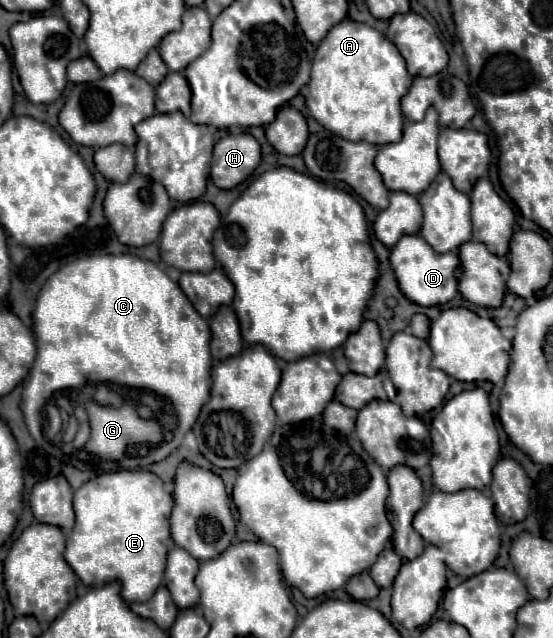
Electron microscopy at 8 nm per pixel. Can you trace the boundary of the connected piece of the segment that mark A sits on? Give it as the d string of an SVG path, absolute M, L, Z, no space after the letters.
M346 18L342 20L342 24L336 24L326 34L326 40L322 40L322 44L316 50L316 56L312 60L312 78L308 84L306 106L310 116L318 124L342 136L344 140L350 140L350 142L366 140L376 146L390 144L402 138L404 116L400 110L400 98L408 92L410 84L412 84L412 76L406 72L406 62L396 50L396 46L378 30Z

